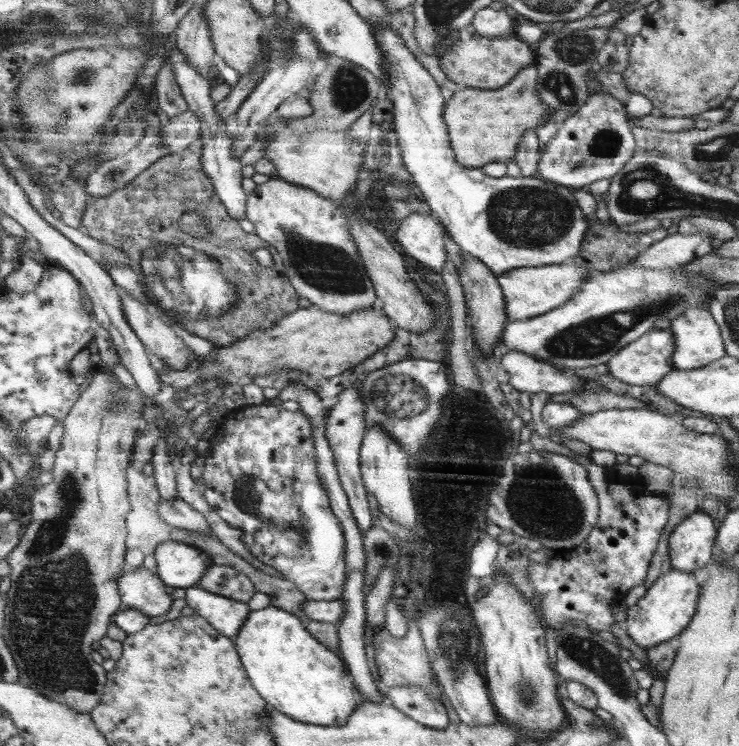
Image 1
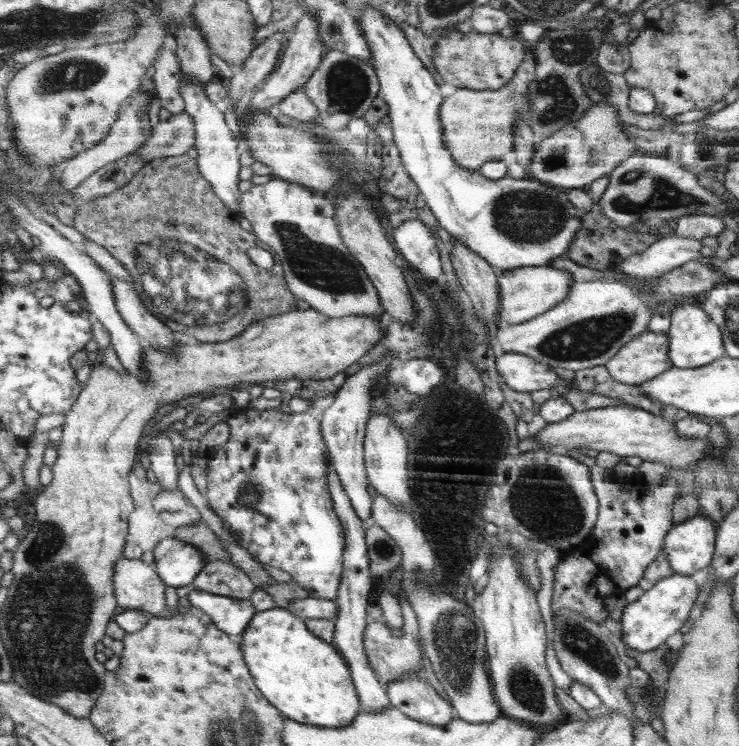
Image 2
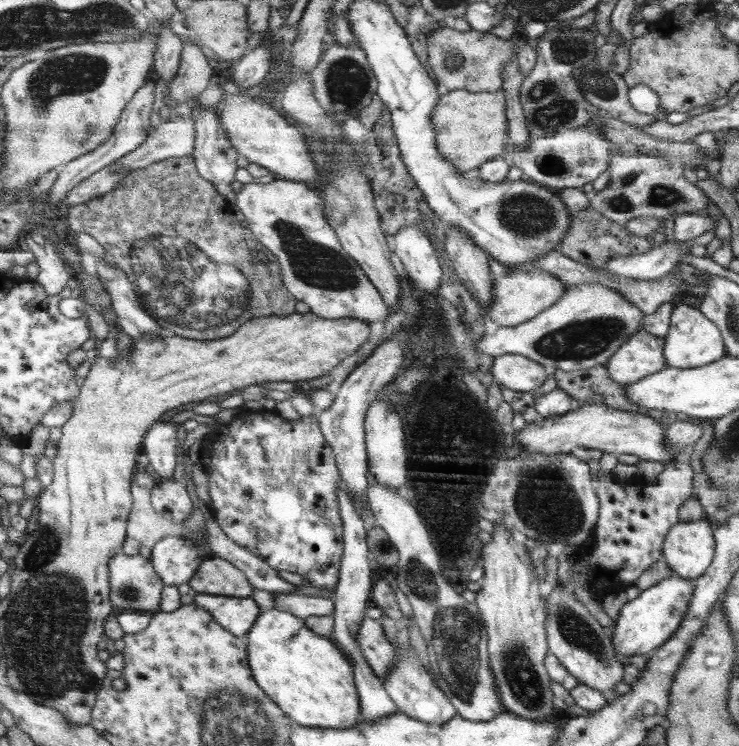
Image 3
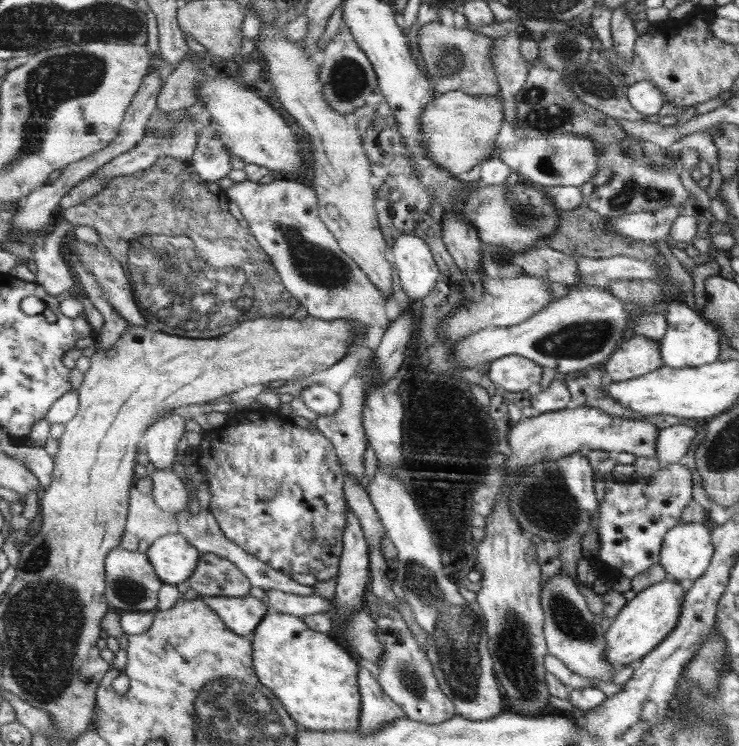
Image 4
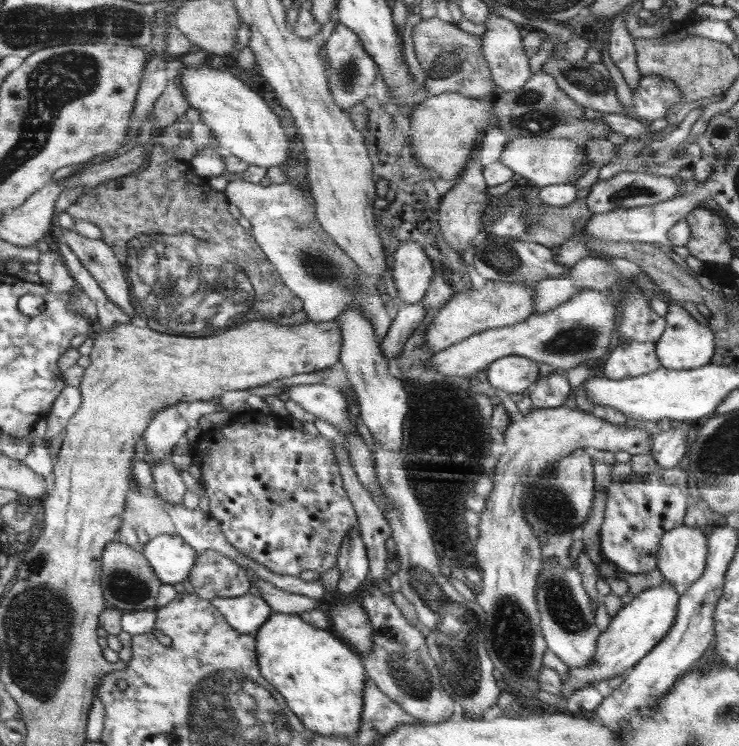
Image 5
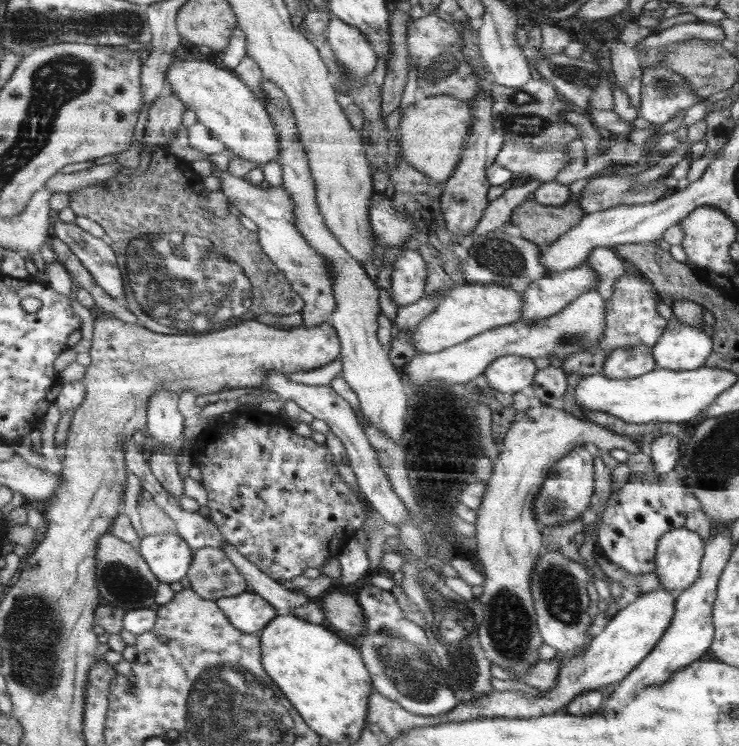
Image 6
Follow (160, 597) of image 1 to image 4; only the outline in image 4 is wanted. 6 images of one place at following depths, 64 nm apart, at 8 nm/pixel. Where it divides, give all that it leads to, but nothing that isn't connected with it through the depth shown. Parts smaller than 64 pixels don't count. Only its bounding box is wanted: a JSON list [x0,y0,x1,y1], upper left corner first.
[106,545,162,612]

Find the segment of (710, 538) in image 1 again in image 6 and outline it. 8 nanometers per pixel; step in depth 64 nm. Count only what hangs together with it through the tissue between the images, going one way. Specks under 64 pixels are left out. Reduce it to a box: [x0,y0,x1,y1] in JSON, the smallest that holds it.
[655,526,706,597]

